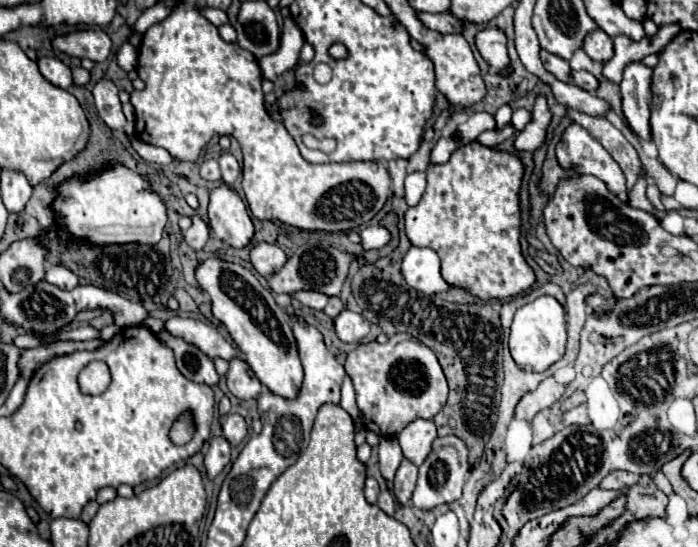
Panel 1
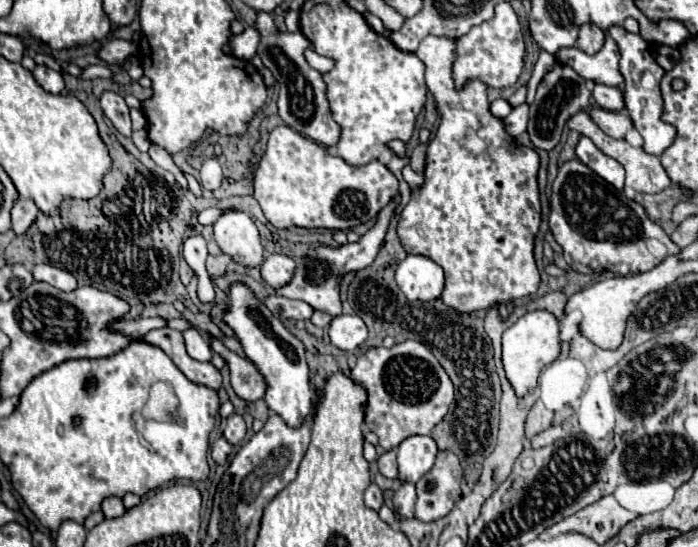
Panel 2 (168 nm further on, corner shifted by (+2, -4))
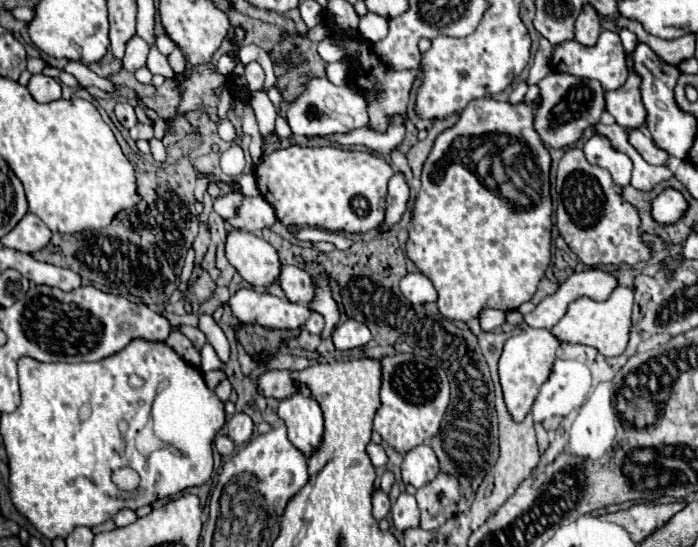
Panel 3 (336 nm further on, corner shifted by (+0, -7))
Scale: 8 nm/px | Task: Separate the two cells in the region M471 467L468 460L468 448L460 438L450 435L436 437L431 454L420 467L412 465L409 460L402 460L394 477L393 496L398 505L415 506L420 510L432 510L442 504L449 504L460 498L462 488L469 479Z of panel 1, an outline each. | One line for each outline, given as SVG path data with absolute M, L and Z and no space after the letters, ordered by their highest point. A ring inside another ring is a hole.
M454 435L436 437L431 454L418 467L419 474L414 493L411 496L411 506L427 511L458 500L462 495L462 488L469 479L470 469L468 448L464 442L460 441L460 438Z
M402 460L400 467L394 477L393 496L396 498L398 505L409 505L412 493L414 493L419 470L416 465L412 465L409 460Z

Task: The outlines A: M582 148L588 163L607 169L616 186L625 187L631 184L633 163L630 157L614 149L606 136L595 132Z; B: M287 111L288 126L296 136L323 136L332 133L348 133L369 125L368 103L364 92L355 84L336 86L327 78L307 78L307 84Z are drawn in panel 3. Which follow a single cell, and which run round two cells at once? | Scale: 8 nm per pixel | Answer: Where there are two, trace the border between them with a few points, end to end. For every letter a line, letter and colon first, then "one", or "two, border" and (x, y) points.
A: one
B: one

